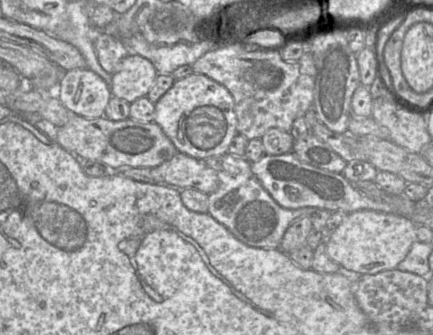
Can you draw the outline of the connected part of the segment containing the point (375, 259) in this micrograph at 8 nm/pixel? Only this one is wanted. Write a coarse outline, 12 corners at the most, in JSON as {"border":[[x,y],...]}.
{"border":[[367,209],[333,230],[327,255],[361,275],[392,270],[417,240],[411,219]]}

